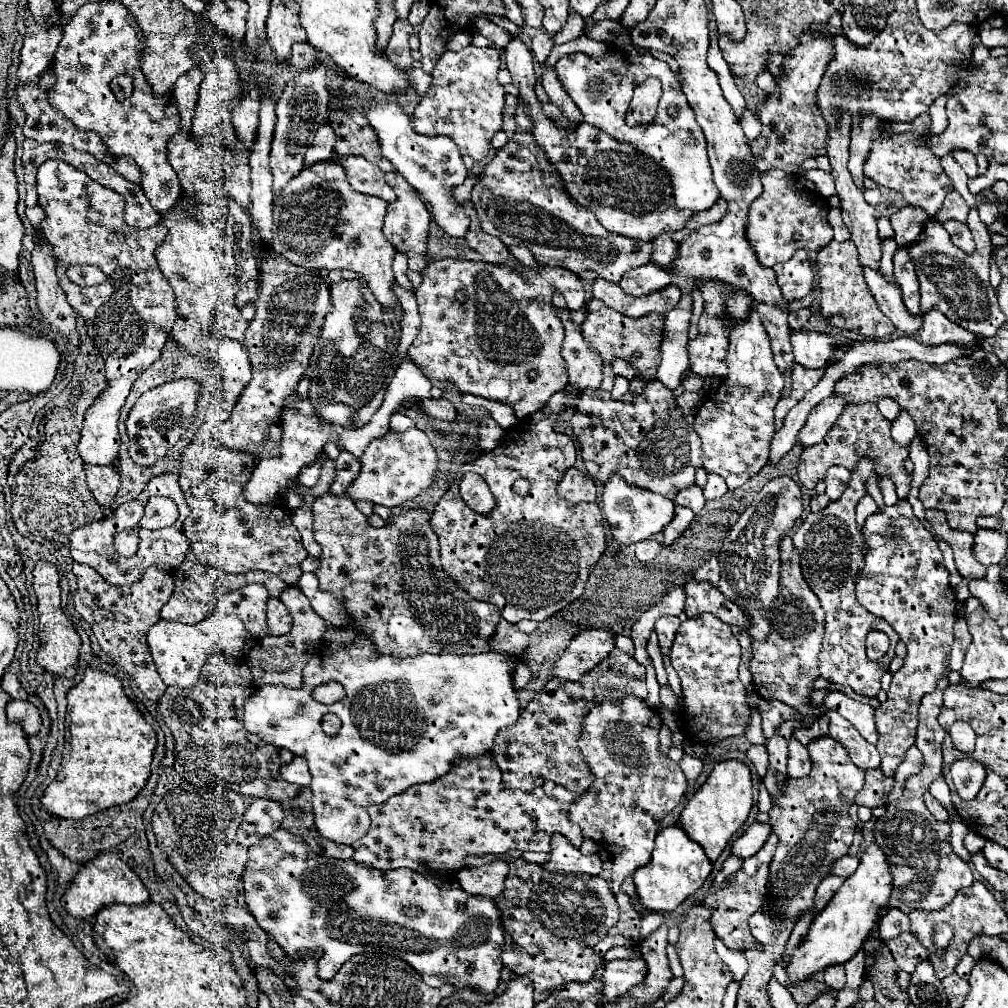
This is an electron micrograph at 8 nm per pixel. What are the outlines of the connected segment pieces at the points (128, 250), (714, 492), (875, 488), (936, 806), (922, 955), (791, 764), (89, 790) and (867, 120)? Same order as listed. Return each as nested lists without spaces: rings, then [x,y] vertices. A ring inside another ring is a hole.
[[[48,160],[38,168],[38,196],[38,206],[46,212],[42,232],[54,246],[54,256],[58,258],[56,274],[60,288],[68,304],[84,318],[88,336],[106,360],[108,388],[86,412],[78,452],[84,464],[108,466],[120,452],[116,426],[130,386],[140,372],[160,358],[160,348],[166,344],[176,320],[174,290],[162,276],[154,256],[154,250],[166,236],[166,228],[162,224],[146,230],[126,226],[124,198],[62,160]],[[80,260],[102,268],[106,280],[88,288],[72,284],[66,278],[66,268],[80,264]]]
[[[708,474],[708,484],[706,484],[706,488],[704,488],[706,500],[716,500],[716,498],[724,496],[726,492],[728,492],[728,488],[726,488],[726,482],[722,480],[722,476],[718,476],[718,474]]]
[[[872,476],[868,482],[866,482],[866,494],[874,498],[874,502],[878,504],[878,508],[884,508],[884,500],[882,500],[882,490],[880,490],[880,480],[878,476]]]
[[[930,792],[924,794],[924,802],[926,802],[926,808],[930,810],[930,814],[932,814],[936,820],[940,820],[940,822],[948,820],[948,812],[946,812],[946,808],[944,808],[944,806],[942,806]]]
[[[902,932],[894,940],[886,940],[886,946],[890,948],[890,954],[896,964],[908,974],[912,974],[920,962],[928,960],[928,950],[910,932]]]
[[[796,738],[788,744],[788,776],[792,778],[804,778],[810,774],[810,756],[804,744],[800,744]]]
[[[86,668],[84,680],[68,692],[68,714],[70,714],[70,748],[72,750],[64,750],[58,776],[46,788],[42,796],[42,806],[58,818],[82,820],[84,816],[134,800],[134,796],[138,796],[138,792],[146,786],[150,778],[150,764],[156,748],[156,732],[144,720],[136,704],[130,702],[130,698],[122,688],[122,682],[104,670]]]
[[[862,116],[862,120],[852,120],[852,146],[850,146],[850,174],[854,182],[864,190],[864,162],[872,142],[880,136],[882,122],[874,120],[874,116]]]

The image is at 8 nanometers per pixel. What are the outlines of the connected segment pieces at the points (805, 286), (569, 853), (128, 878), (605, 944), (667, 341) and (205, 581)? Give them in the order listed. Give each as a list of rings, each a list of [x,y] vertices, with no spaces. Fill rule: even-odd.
[[[796,250],[796,254],[788,262],[776,264],[774,272],[778,276],[782,296],[786,296],[786,300],[802,300],[812,290],[814,272],[808,262],[806,250]]]
[[[562,834],[552,836],[552,860],[544,864],[546,870],[564,870],[564,872],[584,872],[598,876],[602,870],[602,860],[598,854],[584,856],[578,848],[574,848]]]
[[[104,852],[98,858],[84,864],[82,872],[78,872],[74,884],[68,888],[62,902],[64,902],[64,908],[70,916],[86,920],[86,918],[92,918],[94,912],[100,912],[100,908],[104,908],[108,904],[114,904],[114,902],[144,904],[148,900],[150,900],[150,894],[148,894],[146,886],[142,884],[142,880],[134,874],[134,870],[128,864],[124,864],[118,854]]]
[[[624,892],[616,894],[616,902],[620,908],[620,920],[608,930],[608,934],[594,946],[598,956],[604,956],[614,946],[638,946],[640,940],[640,914],[634,910],[630,896]]]
[[[684,294],[676,304],[676,308],[666,314],[662,364],[656,374],[656,378],[670,390],[676,390],[680,386],[680,376],[690,366],[686,352],[690,318],[692,318],[692,296]]]
[[[186,558],[176,570],[174,570],[174,584],[176,584],[176,590],[170,598],[170,602],[160,610],[160,618],[164,620],[178,620],[178,622],[184,622],[184,624],[196,624],[200,620],[204,620],[204,616],[214,608],[214,602],[218,596],[222,594],[228,594],[228,592],[234,592],[238,588],[244,588],[248,584],[254,584],[254,582],[260,582],[266,586],[268,594],[278,598],[280,592],[286,588],[286,584],[270,574],[270,572],[246,572],[246,574],[228,574],[228,572],[222,572],[218,568],[210,568],[206,564],[200,564],[192,558]]]

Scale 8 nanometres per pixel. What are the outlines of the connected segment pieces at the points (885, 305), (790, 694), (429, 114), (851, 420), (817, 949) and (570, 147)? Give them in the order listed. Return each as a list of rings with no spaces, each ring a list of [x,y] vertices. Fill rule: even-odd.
[[[864,268],[864,276],[866,276],[872,296],[878,302],[878,308],[882,310],[882,314],[886,314],[886,318],[890,318],[890,322],[896,326],[896,330],[910,334],[910,336],[916,334],[918,328],[922,328],[922,316],[912,316],[906,310],[900,288],[894,284],[888,284],[878,270]]]
[[[792,538],[780,540],[780,594],[774,600],[770,610],[770,634],[764,642],[752,640],[752,660],[750,672],[756,694],[766,700],[780,700],[802,714],[802,724],[808,728],[822,714],[836,710],[842,714],[864,740],[876,742],[878,732],[874,724],[874,708],[868,704],[860,704],[840,691],[833,691],[824,698],[824,702],[816,708],[810,706],[810,694],[814,692],[814,680],[820,678],[818,672],[818,654],[824,638],[824,612],[818,604],[818,596],[808,588],[802,570],[800,570],[800,554],[792,546]]]
[[[470,44],[460,52],[444,52],[432,70],[428,92],[414,110],[414,130],[422,136],[450,136],[462,156],[484,162],[492,150],[492,136],[502,126],[504,88],[496,80],[498,68],[500,54],[496,48],[476,48]]]
[[[868,402],[866,404],[846,404],[846,408],[838,416],[836,424],[830,428],[826,438],[820,444],[802,450],[800,462],[798,462],[798,480],[802,486],[814,488],[816,482],[826,476],[830,466],[844,466],[852,472],[858,466],[858,460],[862,460],[862,456],[870,456],[870,460],[874,460],[874,464],[878,468],[878,472],[876,472],[878,476],[886,476],[894,482],[896,494],[900,500],[908,498],[910,480],[912,480],[912,476],[904,468],[904,462],[908,458],[908,448],[902,448],[896,442],[892,442],[890,422],[880,414],[878,406],[872,402],[870,404]]]
[[[872,844],[862,854],[858,870],[844,880],[844,884],[832,896],[828,906],[814,916],[814,924],[810,926],[806,940],[802,940],[802,944],[790,956],[788,980],[802,982],[812,978],[812,974],[816,972],[826,970],[828,966],[846,964],[846,960],[850,960],[868,938],[878,916],[876,912],[884,908],[886,900],[890,898],[890,888],[890,864],[886,862],[886,854],[876,844]]]
[[[512,36],[504,46],[504,62],[512,74],[512,84],[520,88],[520,98],[528,104],[528,112],[534,124],[534,138],[544,148],[548,160],[556,166],[562,176],[568,194],[598,218],[598,222],[614,234],[622,234],[634,240],[654,240],[664,232],[676,232],[686,226],[694,212],[682,212],[674,208],[674,190],[670,176],[642,156],[630,142],[614,140],[610,134],[590,126],[580,124],[576,132],[566,132],[556,128],[556,124],[544,116],[540,100],[534,94],[536,72],[528,46],[520,36]]]

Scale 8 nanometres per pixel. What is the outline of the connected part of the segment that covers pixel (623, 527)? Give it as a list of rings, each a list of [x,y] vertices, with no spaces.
[[[614,474],[614,478],[604,482],[602,512],[604,512],[606,524],[610,526],[610,532],[612,532],[612,552],[620,554],[622,546],[636,544],[636,542],[656,536],[672,520],[674,502],[660,494],[654,494],[650,490],[642,490],[638,486],[622,482],[622,478],[618,474]]]

